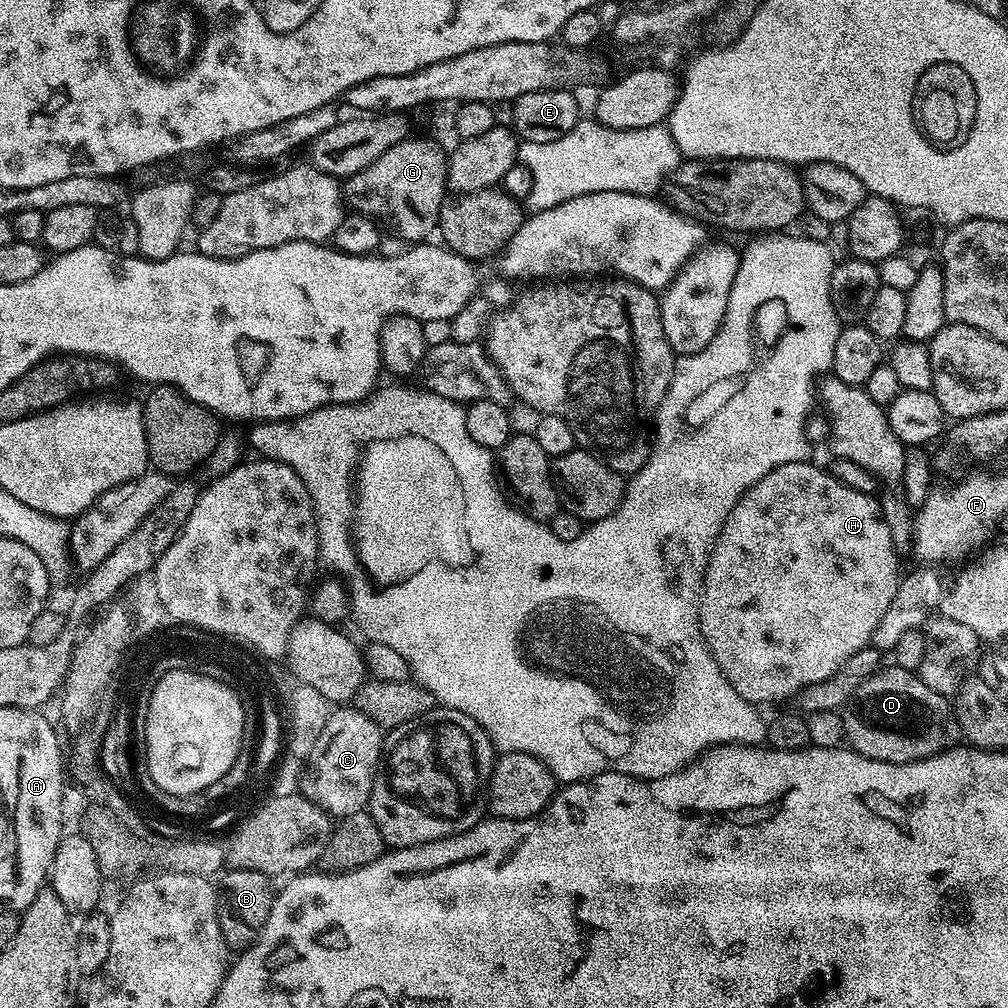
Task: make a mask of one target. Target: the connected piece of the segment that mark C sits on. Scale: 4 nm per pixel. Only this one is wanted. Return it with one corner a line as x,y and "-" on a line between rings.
337,707
326,722
326,730
314,742
314,750
306,757
308,769
304,772
302,795
332,818
365,811
380,767
384,738
382,729
359,708

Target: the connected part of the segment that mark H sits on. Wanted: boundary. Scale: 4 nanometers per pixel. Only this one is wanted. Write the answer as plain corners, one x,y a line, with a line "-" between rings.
808,460
790,462
786,466
778,466
770,470
762,478
746,490
738,498
734,510
726,518
718,538
714,542
712,552
708,555
708,569
704,571
704,582
700,593
700,633
712,651
712,657
726,674
730,686
742,694
748,703
763,706
767,700
776,700
779,696
788,696
814,682
820,682
833,676
839,668
847,664
848,659
869,647
872,631
876,629
878,618
886,612
886,606
894,598
894,590
898,590
902,579
900,560
896,557
898,546
892,540
892,531
884,515
880,513
880,502
875,495
858,490
850,490
850,486
842,486
842,482
834,479
831,471
819,468

